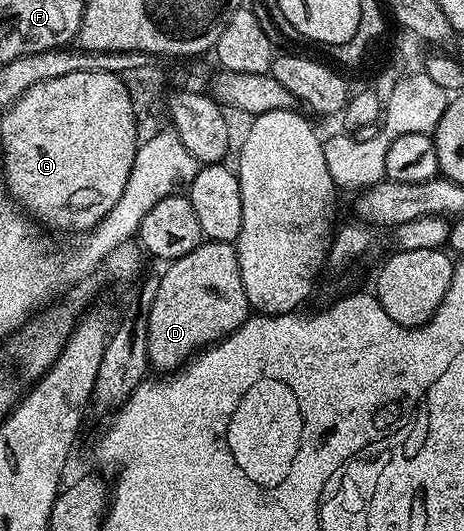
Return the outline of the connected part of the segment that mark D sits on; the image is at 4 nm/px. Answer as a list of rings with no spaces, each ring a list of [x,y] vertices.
[[[207,240],[196,246],[193,250],[189,250],[189,254],[185,254],[181,258],[170,261],[164,268],[167,269],[165,269],[164,272],[161,272],[161,275],[159,276],[157,294],[153,298],[153,306],[149,310],[149,358],[154,367],[167,368],[166,370],[178,370],[200,350],[216,344],[218,340],[223,340],[230,332],[236,332],[239,327],[247,321],[248,316],[252,315],[253,309],[249,302],[249,298],[245,294],[245,282],[241,282],[239,253],[234,243],[226,244],[225,242],[217,242],[216,240]]]

